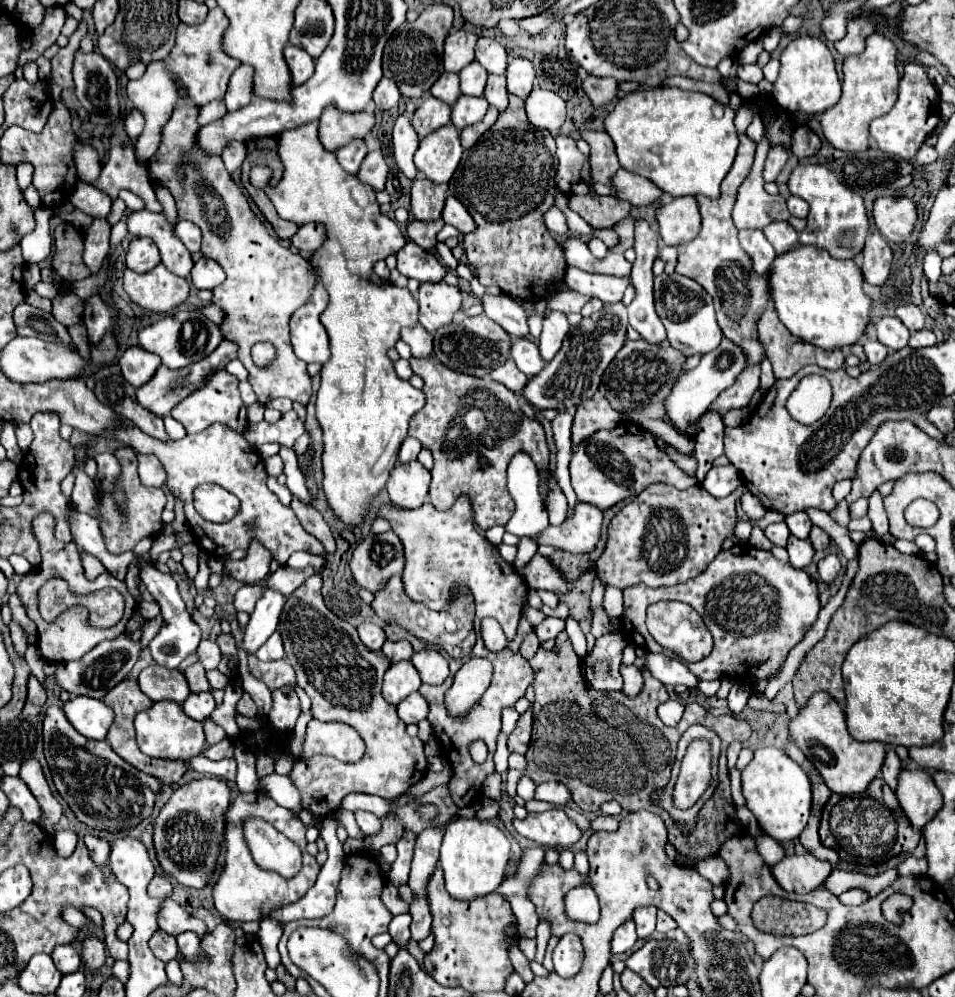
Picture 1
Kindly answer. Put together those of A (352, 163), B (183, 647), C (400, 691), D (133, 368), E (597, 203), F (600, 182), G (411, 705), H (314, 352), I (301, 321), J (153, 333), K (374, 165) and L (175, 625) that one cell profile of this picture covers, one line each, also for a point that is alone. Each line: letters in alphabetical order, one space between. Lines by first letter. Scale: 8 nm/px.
A
B L
C
D
E
F
G
H I
J
K

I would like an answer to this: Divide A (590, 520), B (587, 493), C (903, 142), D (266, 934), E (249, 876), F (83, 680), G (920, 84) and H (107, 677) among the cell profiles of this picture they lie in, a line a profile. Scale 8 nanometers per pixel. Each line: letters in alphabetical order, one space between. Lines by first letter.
A
B
C G
D
E
F H

